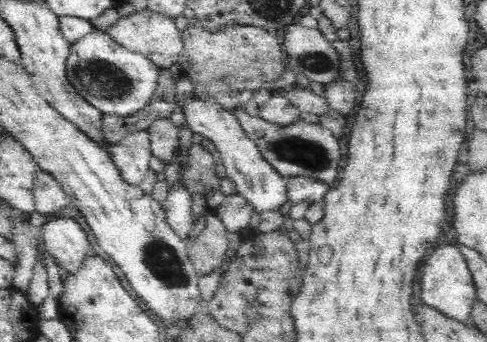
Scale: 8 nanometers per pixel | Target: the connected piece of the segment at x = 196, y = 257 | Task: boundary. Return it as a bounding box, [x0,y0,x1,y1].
[188,216,229,275]

